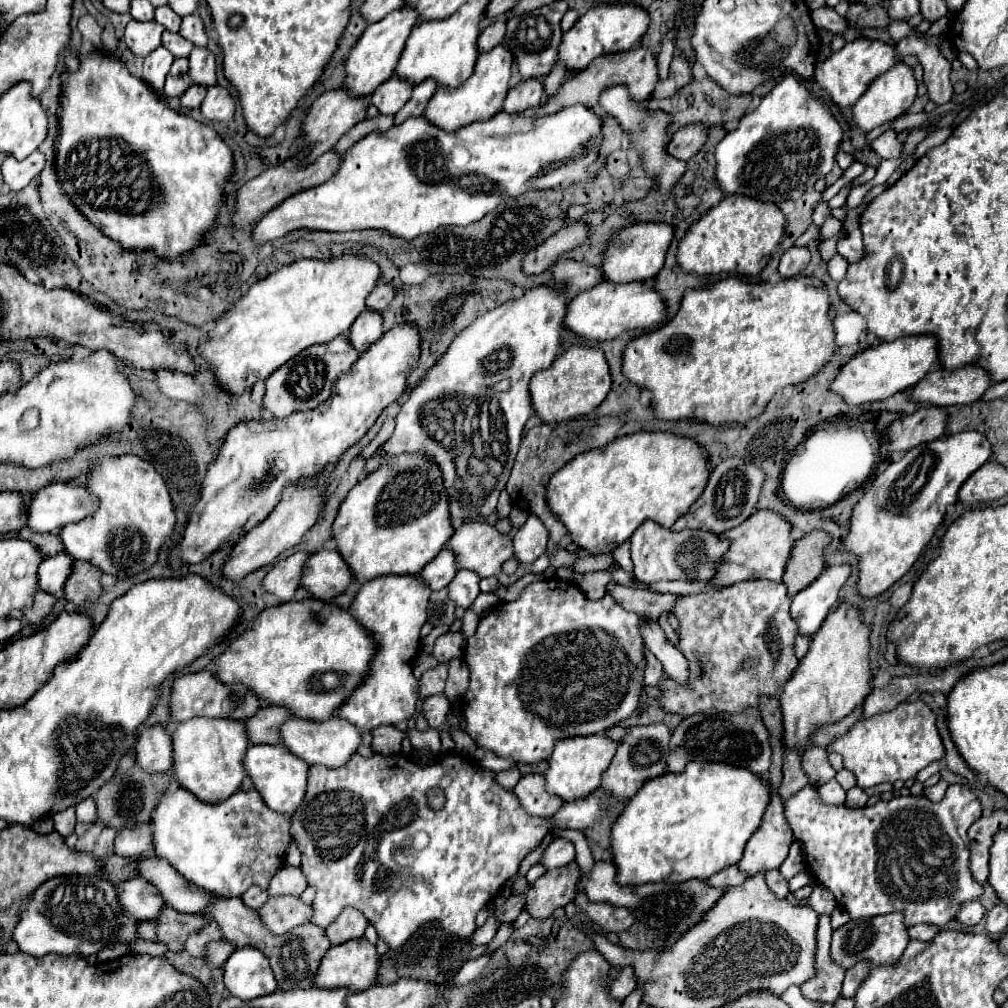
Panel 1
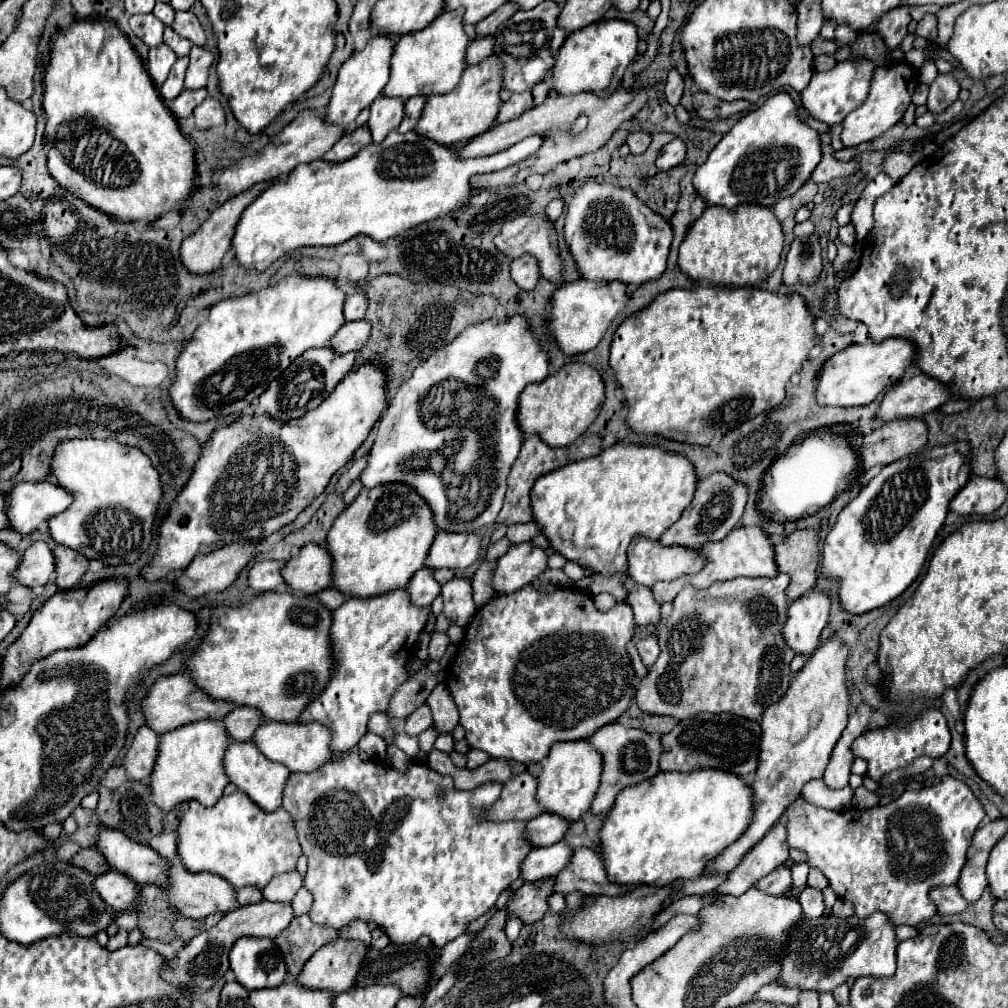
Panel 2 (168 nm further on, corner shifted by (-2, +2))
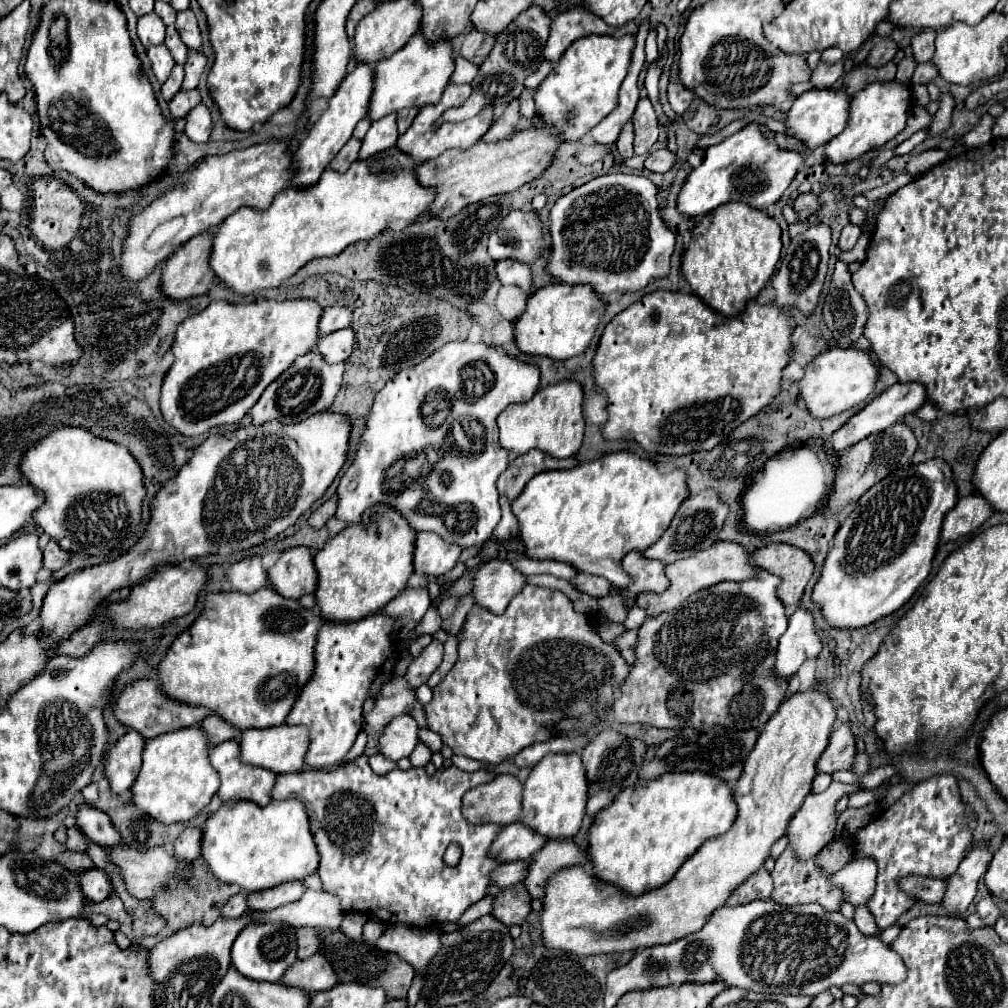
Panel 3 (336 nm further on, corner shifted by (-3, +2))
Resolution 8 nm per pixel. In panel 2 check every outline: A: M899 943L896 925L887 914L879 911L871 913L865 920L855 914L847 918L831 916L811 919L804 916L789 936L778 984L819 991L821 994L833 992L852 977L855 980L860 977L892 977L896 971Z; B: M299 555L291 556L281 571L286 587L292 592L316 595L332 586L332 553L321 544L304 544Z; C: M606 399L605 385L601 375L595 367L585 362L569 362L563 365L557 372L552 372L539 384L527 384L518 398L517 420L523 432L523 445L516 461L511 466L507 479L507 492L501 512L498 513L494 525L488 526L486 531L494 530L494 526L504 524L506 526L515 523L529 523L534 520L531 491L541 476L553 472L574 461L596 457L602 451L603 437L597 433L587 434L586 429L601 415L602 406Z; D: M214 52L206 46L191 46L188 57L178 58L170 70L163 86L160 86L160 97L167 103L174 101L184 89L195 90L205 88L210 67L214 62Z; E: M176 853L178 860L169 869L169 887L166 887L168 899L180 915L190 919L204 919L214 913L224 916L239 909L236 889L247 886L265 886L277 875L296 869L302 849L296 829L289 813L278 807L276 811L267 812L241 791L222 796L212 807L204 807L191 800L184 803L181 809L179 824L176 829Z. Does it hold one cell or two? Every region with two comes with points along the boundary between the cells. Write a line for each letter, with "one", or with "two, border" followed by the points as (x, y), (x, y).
A: one
B: one
C: two, border (585, 433), (582, 433), (571, 444), (566, 446), (551, 446), (536, 433), (524, 438)
D: two, border (188, 55), (189, 60), (183, 80), (185, 88)
E: two, border (177, 861), (188, 872), (212, 872), (218, 874), (235, 889)

